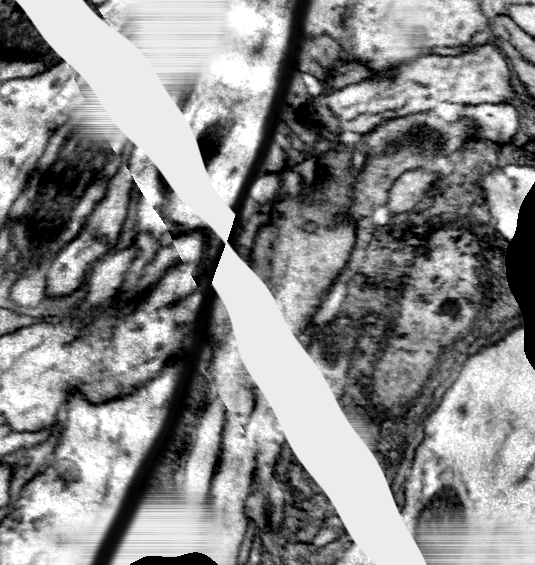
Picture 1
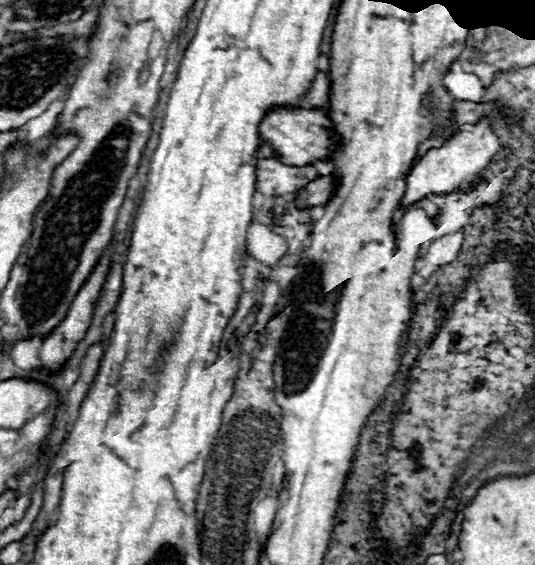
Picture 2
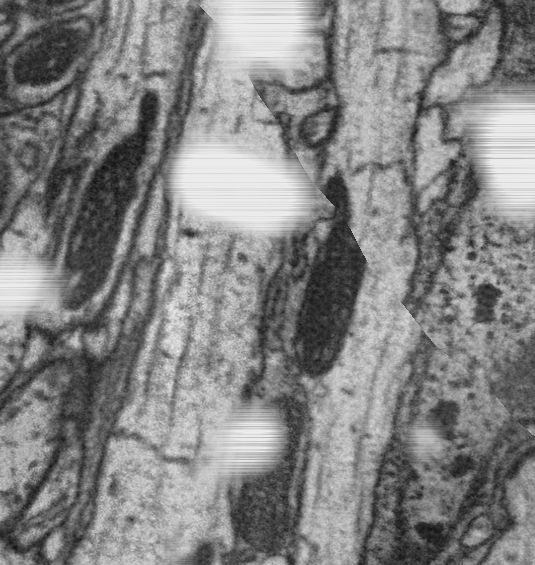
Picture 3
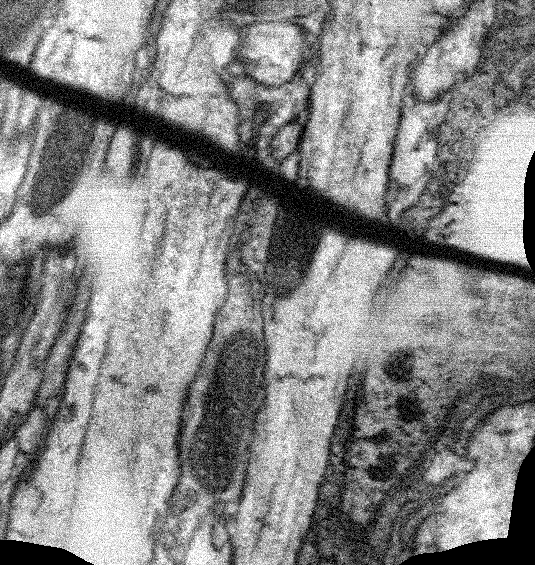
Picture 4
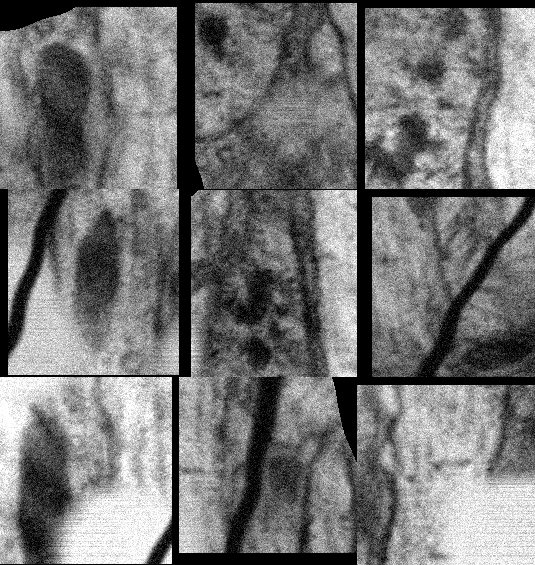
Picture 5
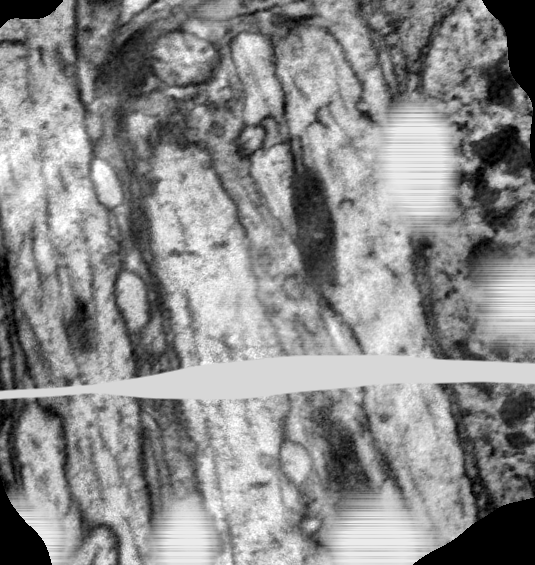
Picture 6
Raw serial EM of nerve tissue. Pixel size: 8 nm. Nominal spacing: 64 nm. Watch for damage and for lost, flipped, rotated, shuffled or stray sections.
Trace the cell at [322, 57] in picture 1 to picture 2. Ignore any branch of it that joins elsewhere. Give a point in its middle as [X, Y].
[299, 136]

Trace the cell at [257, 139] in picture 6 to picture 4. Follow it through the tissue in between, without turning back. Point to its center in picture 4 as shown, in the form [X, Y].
[287, 141]

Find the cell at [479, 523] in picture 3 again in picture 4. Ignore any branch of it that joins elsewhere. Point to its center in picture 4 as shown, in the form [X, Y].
[445, 464]

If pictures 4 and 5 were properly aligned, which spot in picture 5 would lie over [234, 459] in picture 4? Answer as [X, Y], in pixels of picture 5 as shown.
[44, 78]

